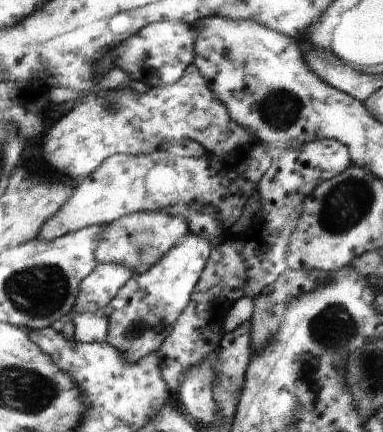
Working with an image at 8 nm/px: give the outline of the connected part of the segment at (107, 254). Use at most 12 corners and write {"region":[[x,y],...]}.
{"region":[[142,211],[107,224],[99,263],[153,267],[187,235],[165,211]]}

